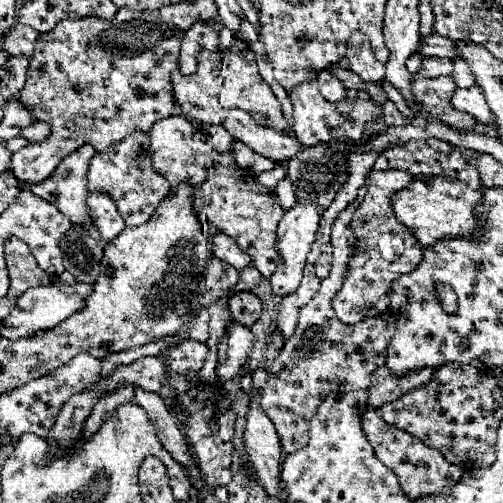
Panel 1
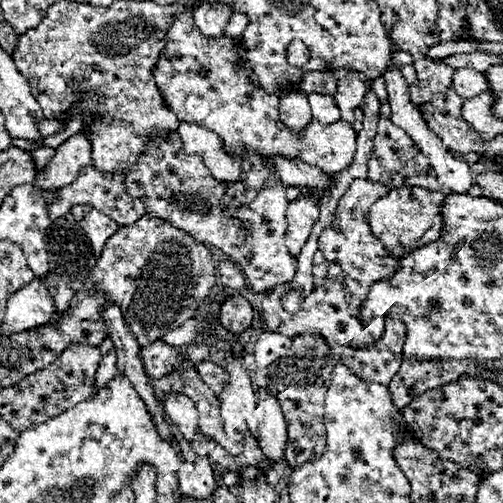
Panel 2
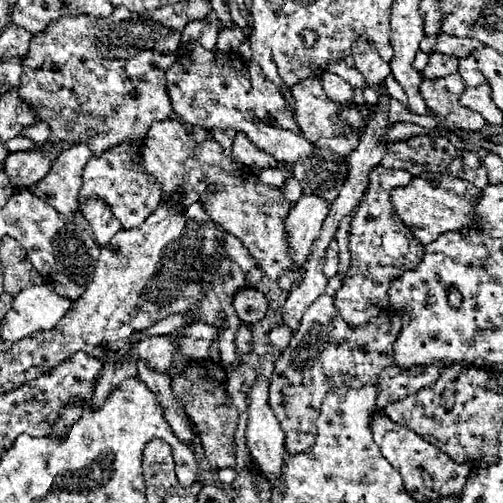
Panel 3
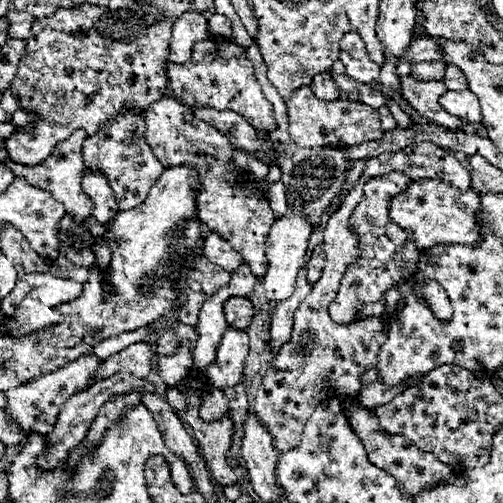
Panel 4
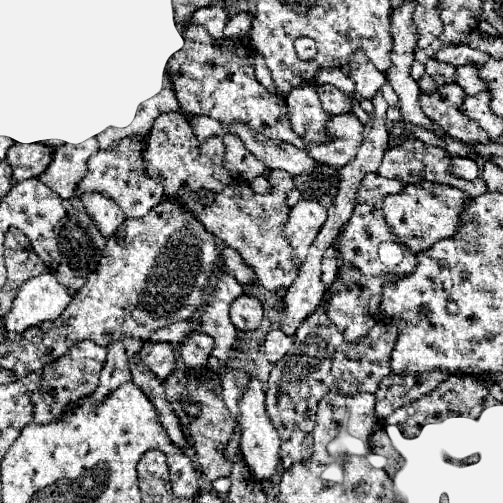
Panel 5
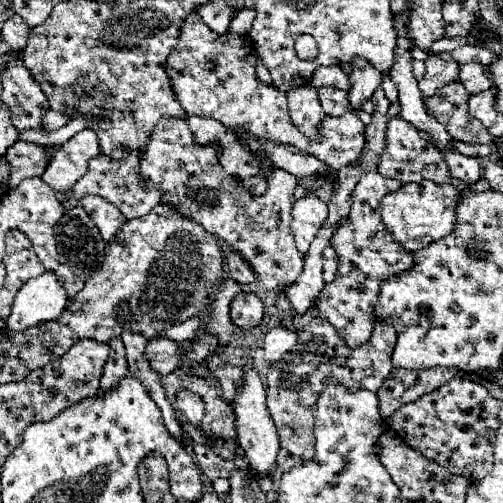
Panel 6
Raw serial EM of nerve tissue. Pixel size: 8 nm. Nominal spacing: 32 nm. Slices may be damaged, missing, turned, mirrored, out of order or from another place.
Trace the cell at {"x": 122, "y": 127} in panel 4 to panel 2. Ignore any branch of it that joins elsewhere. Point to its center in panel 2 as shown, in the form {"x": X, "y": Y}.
{"x": 105, "y": 192}

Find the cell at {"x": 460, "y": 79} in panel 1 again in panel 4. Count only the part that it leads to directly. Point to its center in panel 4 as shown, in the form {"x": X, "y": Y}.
{"x": 455, "y": 79}

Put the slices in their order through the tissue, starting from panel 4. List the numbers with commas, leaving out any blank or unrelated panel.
4, 1, 3, 5, 6, 2

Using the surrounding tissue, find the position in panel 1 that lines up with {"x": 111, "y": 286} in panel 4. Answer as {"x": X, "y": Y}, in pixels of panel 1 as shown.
{"x": 117, "y": 301}

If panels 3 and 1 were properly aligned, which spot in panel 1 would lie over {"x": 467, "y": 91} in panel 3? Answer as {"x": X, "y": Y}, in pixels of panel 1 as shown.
{"x": 463, "y": 92}

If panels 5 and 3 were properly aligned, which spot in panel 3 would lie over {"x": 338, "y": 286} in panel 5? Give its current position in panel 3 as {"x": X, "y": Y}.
{"x": 342, "y": 276}

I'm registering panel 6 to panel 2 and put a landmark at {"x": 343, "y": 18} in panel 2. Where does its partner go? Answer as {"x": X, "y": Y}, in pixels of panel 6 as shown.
{"x": 353, "y": 12}

